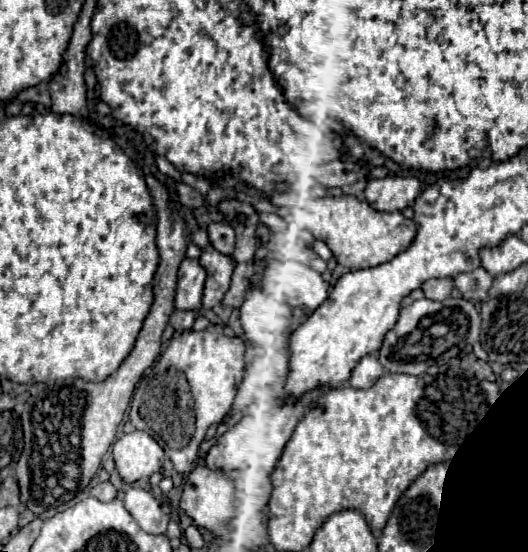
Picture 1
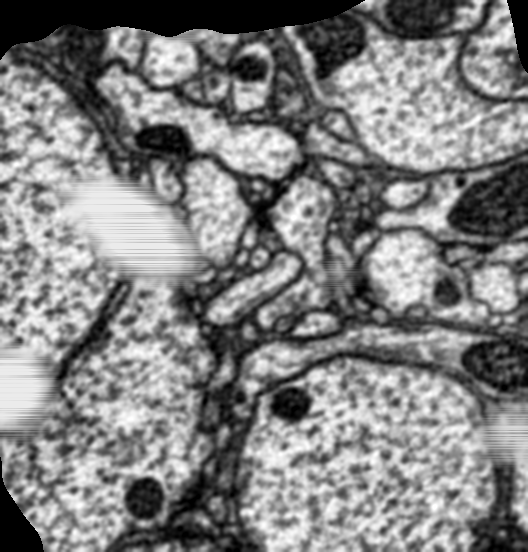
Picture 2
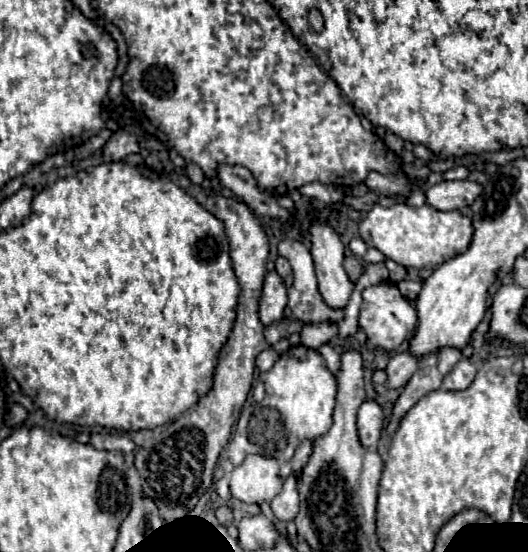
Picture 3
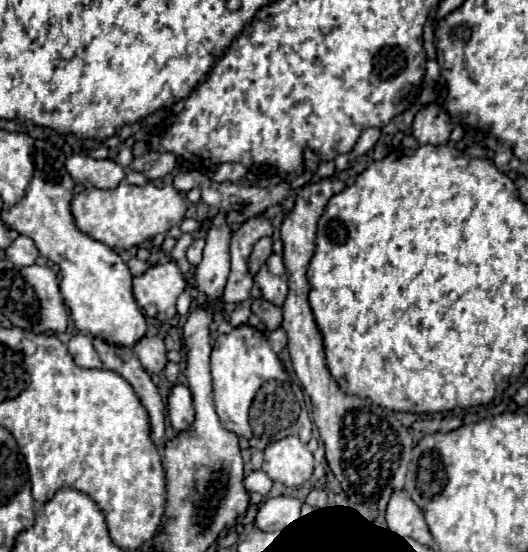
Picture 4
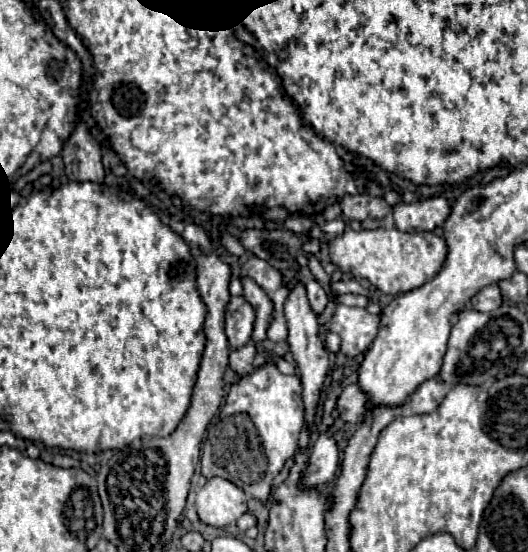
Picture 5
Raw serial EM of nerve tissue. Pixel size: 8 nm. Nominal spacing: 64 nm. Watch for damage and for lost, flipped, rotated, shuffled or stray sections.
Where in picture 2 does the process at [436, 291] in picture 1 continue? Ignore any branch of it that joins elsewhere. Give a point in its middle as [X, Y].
[217, 84]

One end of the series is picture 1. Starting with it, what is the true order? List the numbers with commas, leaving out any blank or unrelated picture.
1, 5, 4, 3, 2

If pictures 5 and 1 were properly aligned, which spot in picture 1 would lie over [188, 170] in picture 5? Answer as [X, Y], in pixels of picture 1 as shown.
[171, 121]

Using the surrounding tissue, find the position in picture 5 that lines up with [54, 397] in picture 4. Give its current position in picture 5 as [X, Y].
[456, 440]

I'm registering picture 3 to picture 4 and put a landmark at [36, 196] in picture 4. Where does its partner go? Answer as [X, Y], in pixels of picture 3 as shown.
[510, 221]

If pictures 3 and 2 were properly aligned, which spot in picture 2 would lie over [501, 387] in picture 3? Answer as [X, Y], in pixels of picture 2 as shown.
[337, 80]

